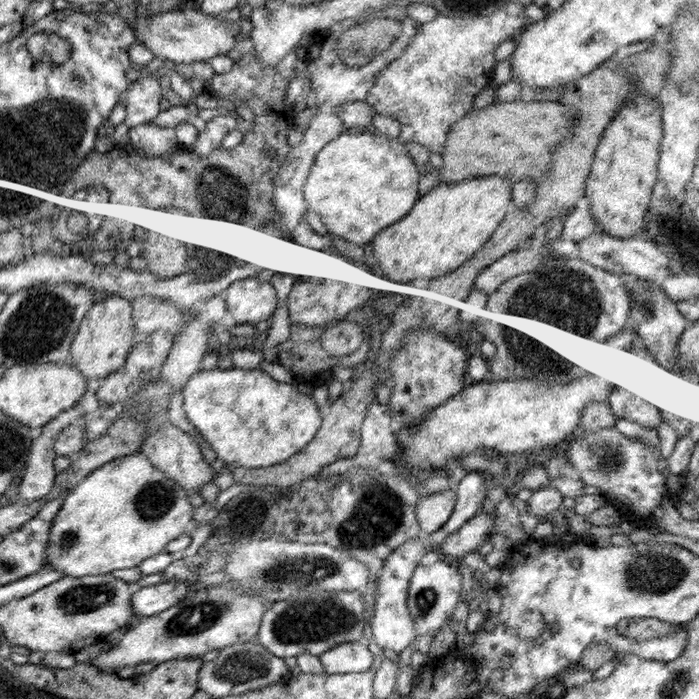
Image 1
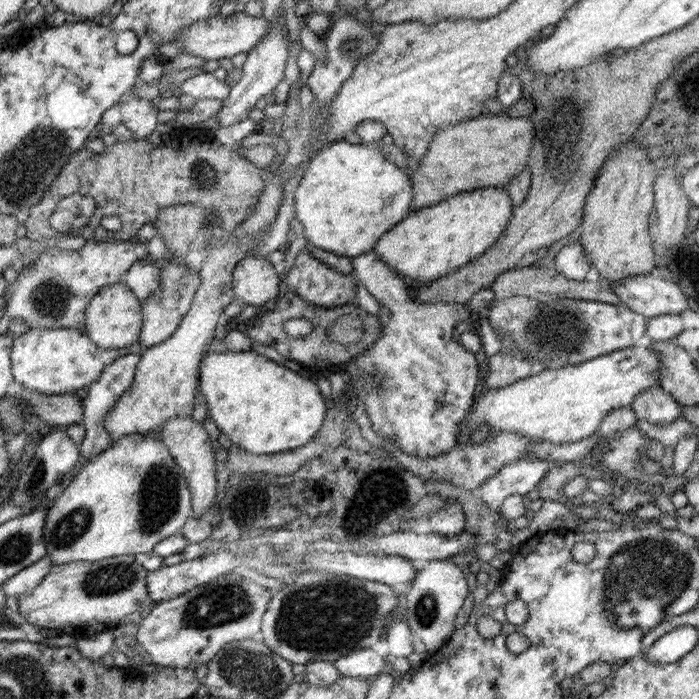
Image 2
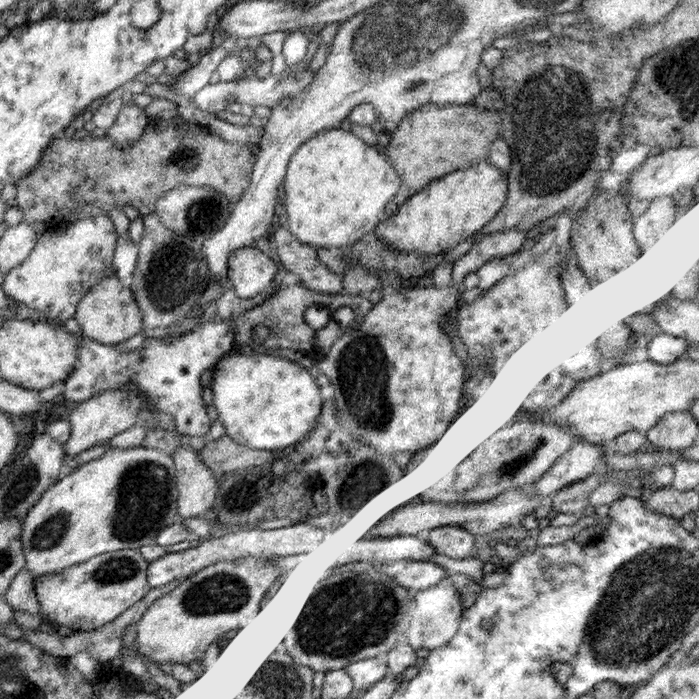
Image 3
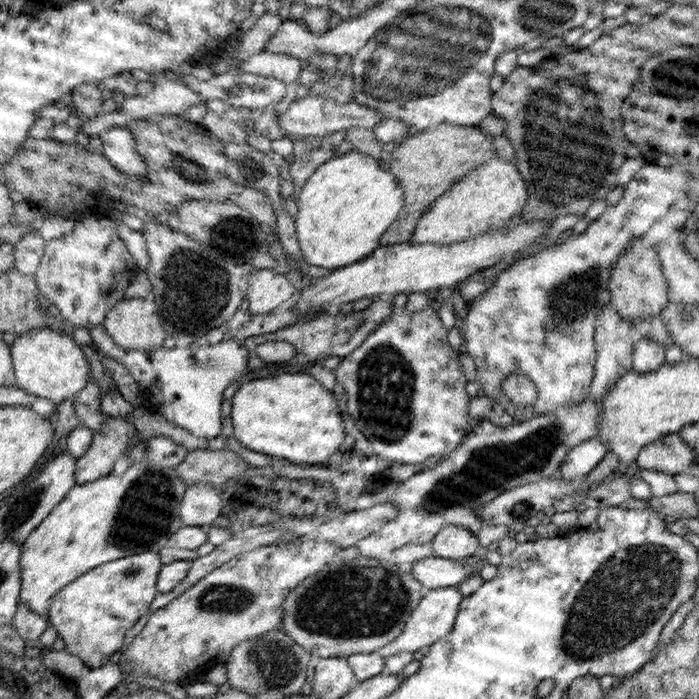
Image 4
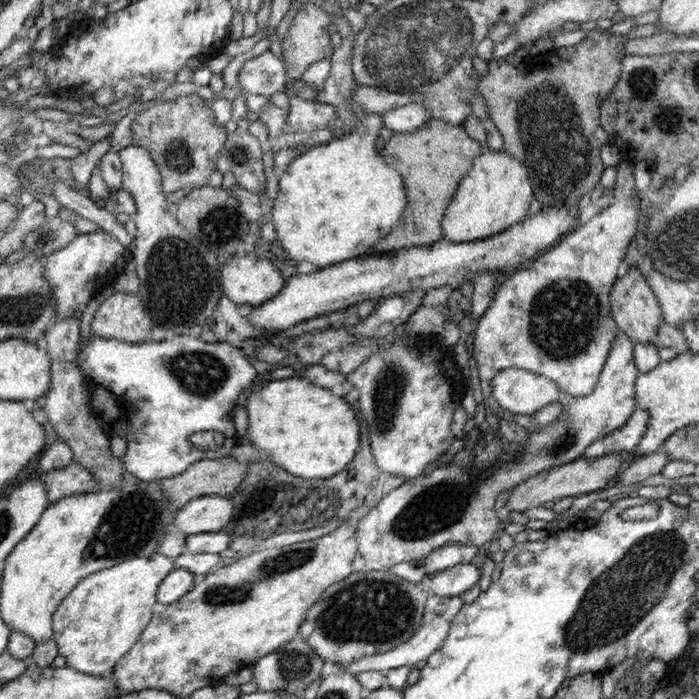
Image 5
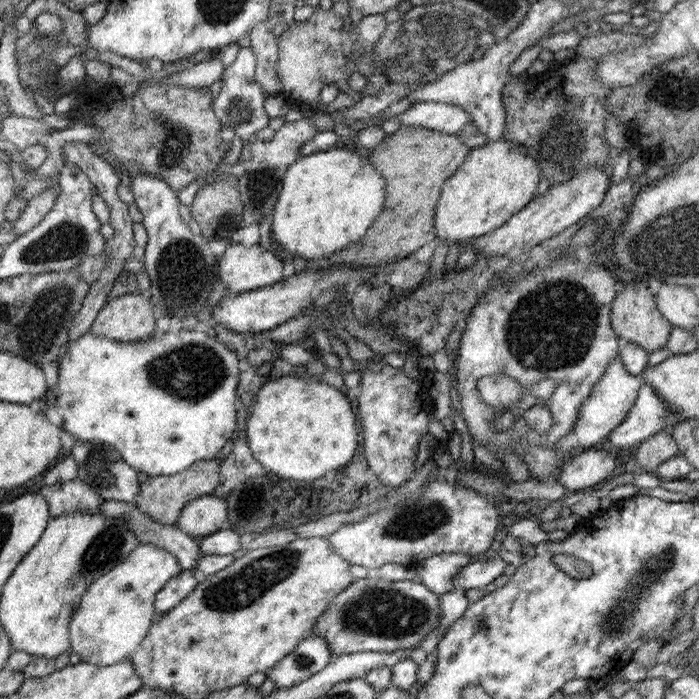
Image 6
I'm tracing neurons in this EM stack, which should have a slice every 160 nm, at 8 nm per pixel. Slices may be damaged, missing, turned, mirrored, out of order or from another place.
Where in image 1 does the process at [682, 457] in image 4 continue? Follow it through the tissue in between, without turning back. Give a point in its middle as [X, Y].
[628, 401]

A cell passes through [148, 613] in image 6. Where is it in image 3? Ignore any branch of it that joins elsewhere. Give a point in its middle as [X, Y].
[85, 597]

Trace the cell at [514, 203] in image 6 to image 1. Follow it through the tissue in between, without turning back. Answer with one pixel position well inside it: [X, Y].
[449, 225]

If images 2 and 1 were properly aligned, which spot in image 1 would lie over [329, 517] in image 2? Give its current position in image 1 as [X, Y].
[328, 521]

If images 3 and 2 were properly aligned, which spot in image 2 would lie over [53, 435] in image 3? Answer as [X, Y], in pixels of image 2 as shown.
[61, 443]

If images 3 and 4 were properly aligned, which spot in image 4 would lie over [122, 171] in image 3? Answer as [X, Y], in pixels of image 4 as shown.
[125, 177]

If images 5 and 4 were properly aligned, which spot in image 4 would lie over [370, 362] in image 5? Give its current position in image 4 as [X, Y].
[362, 359]

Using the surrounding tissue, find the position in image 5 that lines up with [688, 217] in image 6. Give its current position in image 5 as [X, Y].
[680, 222]

